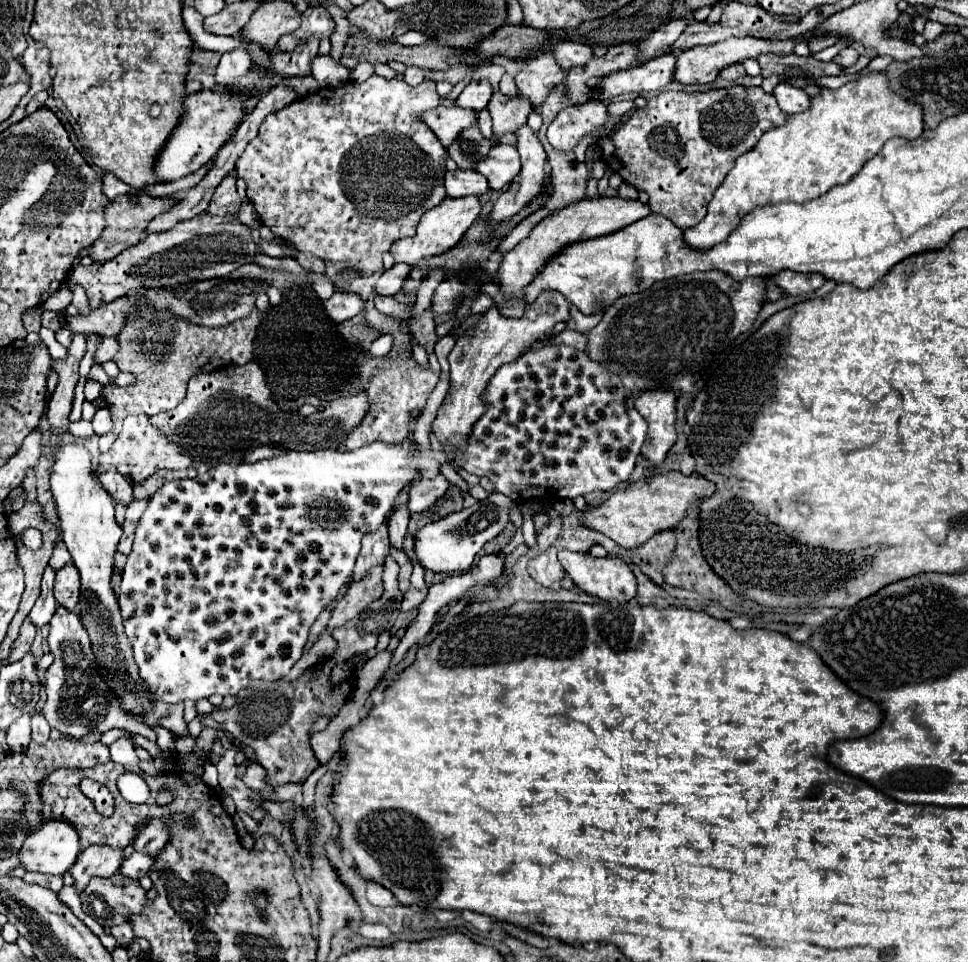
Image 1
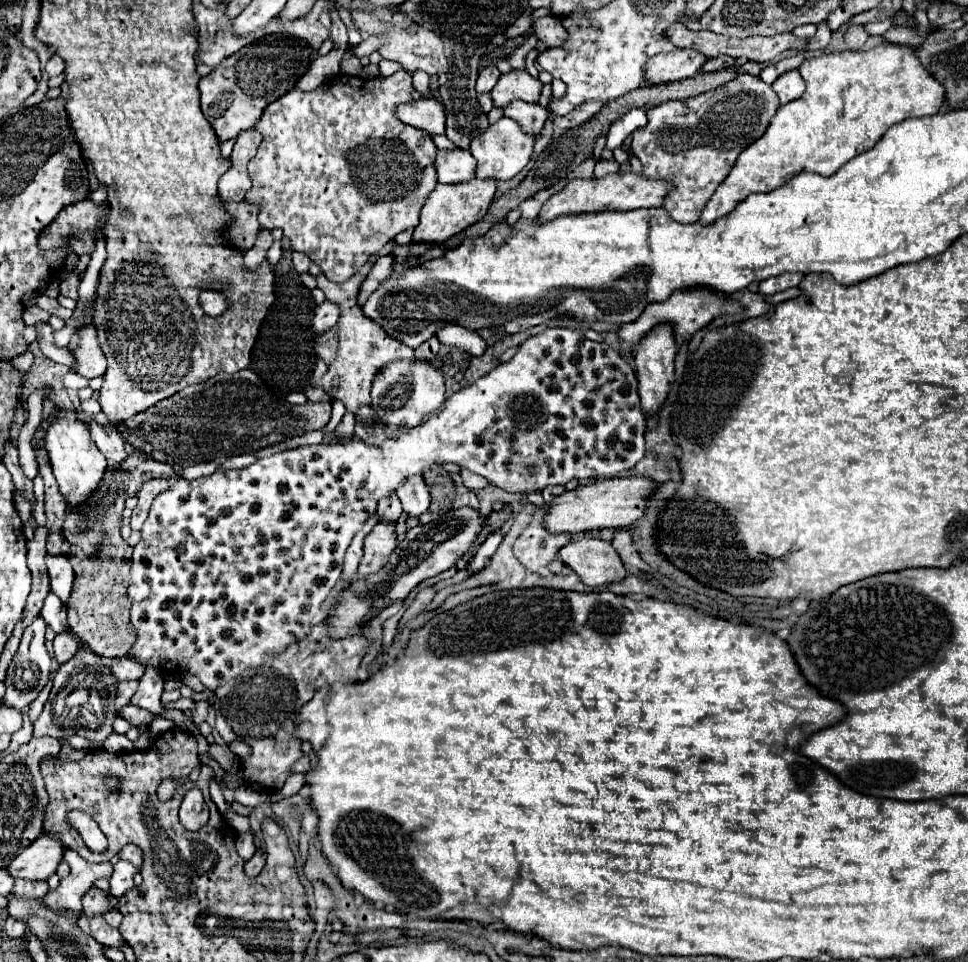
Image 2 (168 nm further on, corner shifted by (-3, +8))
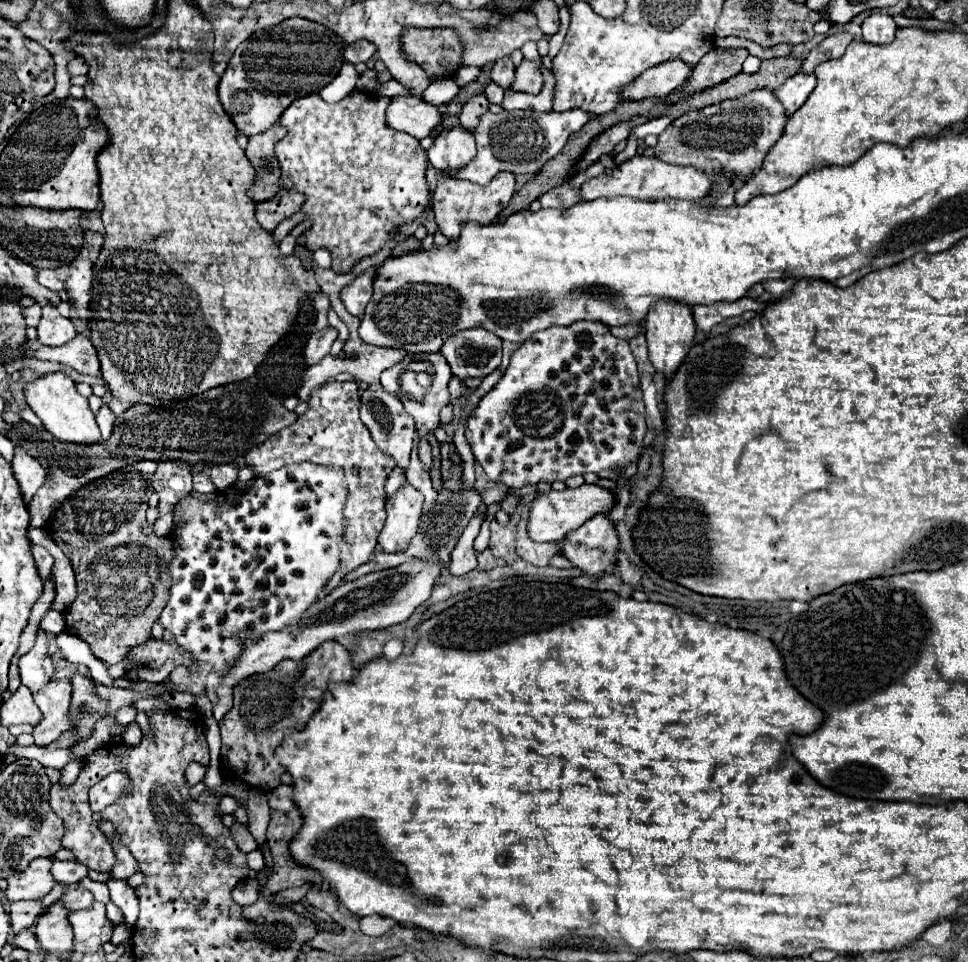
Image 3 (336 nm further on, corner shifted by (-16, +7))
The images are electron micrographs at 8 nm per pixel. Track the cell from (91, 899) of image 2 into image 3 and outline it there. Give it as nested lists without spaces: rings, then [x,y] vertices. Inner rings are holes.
[[[72,883],[72,885],[66,885],[66,889],[64,889],[62,897],[58,899],[58,903],[68,907],[70,911],[74,911],[74,909],[88,909],[94,903],[94,895],[88,889]]]

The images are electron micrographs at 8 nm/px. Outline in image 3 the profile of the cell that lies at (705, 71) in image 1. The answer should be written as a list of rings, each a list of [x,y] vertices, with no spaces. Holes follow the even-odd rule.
[[[680,59],[660,63],[644,71],[640,79],[634,79],[628,87],[624,87],[624,101],[640,101],[648,97],[664,99],[674,89],[682,87],[690,73],[692,73],[692,67],[680,63]]]

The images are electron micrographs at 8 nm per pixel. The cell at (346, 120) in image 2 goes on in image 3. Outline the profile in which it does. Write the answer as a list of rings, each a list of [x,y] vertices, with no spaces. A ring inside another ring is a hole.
[[[352,91],[338,103],[326,103],[318,95],[308,95],[296,99],[280,117],[280,125],[288,129],[288,135],[276,143],[276,157],[282,169],[280,187],[300,191],[308,197],[302,211],[314,225],[304,233],[306,247],[310,251],[320,247],[330,249],[334,271],[350,271],[354,263],[380,251],[394,237],[396,227],[412,223],[428,205],[430,193],[424,177],[428,163],[426,151],[420,149],[418,139],[394,131],[384,123],[388,103],[390,99],[376,99],[360,91]]]

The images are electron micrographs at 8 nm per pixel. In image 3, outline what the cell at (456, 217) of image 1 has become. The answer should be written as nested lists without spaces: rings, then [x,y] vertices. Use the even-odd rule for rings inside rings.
[[[500,173],[496,175],[488,185],[476,185],[470,181],[460,179],[446,179],[438,183],[434,195],[432,195],[432,211],[436,215],[436,223],[440,231],[448,239],[456,239],[460,235],[460,227],[466,221],[474,221],[480,225],[490,225],[496,221],[496,217],[504,211],[510,197],[514,195],[514,175],[512,173]]]

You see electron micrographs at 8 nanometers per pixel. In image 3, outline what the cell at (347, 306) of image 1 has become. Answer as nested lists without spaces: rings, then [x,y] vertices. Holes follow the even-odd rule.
[[[332,327],[324,331],[316,331],[304,345],[304,365],[310,367],[312,363],[318,363],[320,359],[324,359],[330,353],[330,347],[336,341],[336,337],[338,333]]]

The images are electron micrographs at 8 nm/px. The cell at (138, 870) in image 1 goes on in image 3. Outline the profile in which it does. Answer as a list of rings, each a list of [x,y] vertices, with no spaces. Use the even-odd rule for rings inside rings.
[[[108,881],[108,889],[110,889],[112,901],[122,909],[124,925],[132,929],[138,919],[138,899],[136,899],[134,889],[128,887],[126,881]]]

